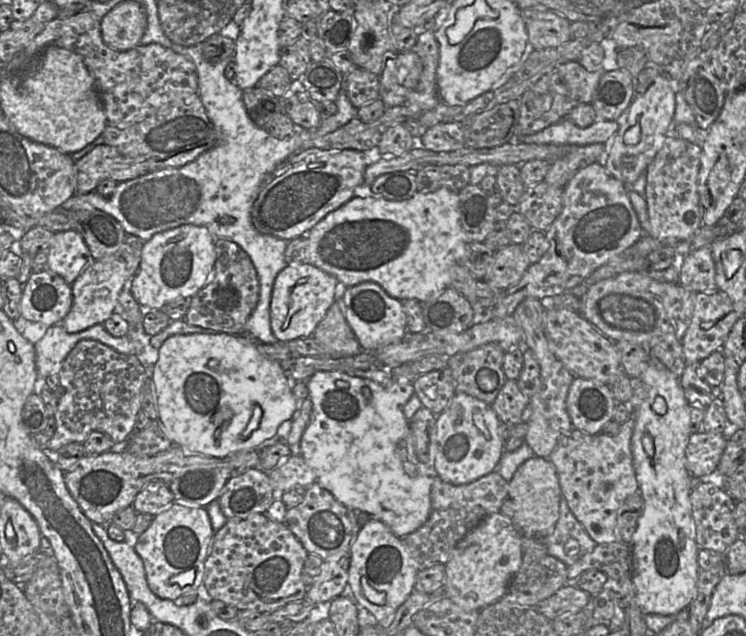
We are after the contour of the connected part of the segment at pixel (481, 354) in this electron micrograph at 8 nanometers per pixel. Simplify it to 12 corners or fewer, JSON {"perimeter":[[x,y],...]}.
{"perimeter":[[487,343],[453,355],[455,394],[492,405],[507,380],[505,354]]}

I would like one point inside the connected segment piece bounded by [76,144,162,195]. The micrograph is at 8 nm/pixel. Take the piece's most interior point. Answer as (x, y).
(103, 162)

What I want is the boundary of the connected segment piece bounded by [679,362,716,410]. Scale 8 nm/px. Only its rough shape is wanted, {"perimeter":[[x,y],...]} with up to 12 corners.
{"perimeter":[[701,362],[686,364],[679,380],[690,406],[705,410],[716,391]]}

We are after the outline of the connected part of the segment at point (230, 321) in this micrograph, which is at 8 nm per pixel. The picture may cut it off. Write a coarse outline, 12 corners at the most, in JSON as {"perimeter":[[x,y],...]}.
{"perimeter":[[215,241],[209,281],[185,315],[192,326],[243,334],[259,298],[249,255]]}

